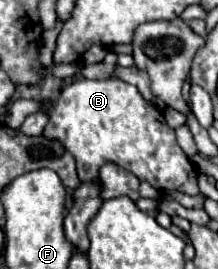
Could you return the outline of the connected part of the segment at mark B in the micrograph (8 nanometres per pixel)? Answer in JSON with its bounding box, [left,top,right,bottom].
[44,78,200,196]

